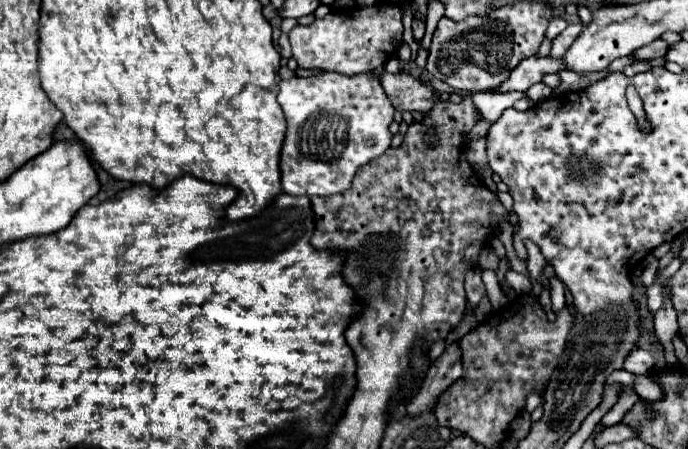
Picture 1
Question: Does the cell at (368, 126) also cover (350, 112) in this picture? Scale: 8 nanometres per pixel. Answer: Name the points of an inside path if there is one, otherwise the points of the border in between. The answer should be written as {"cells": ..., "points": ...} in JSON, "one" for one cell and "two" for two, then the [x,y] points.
{"cells":"one","points":[[357,120]]}

